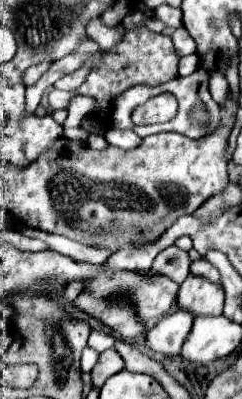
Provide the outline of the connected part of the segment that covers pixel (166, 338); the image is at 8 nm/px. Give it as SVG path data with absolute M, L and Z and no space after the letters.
M175 311L163 317L153 329L147 331L147 347L155 353L175 357L181 353L181 343L185 343L189 329L193 327L193 315L189 311Z

